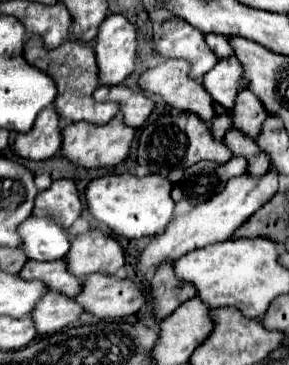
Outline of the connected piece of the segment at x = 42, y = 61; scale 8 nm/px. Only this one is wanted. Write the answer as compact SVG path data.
M31 36L23 48L23 58L47 72L47 76L51 76L57 84L57 98L53 102L57 114L61 120L65 122L89 122L89 124L105 124L109 122L115 114L117 114L117 106L107 102L107 104L101 104L101 102L95 102L91 98L93 90L99 86L99 78L97 78L97 62L95 62L95 54L91 50L91 46L79 42L79 40L67 40L65 44L61 44L59 48L55 50L47 50L41 42L39 36Z

